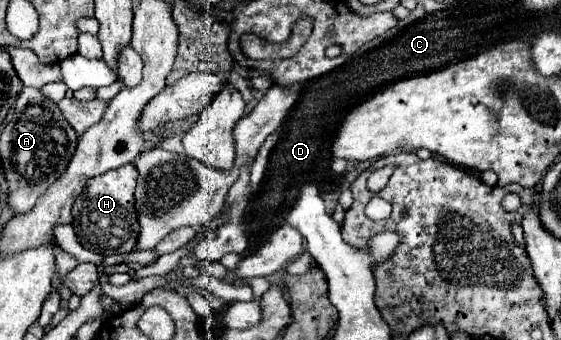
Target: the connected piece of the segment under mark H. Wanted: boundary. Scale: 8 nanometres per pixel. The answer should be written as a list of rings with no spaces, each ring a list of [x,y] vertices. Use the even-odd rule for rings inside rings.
[[[123,164],[87,182],[87,188],[73,202],[73,228],[79,242],[103,256],[131,252],[139,240],[139,220],[135,210],[135,180],[137,168],[133,164]]]

